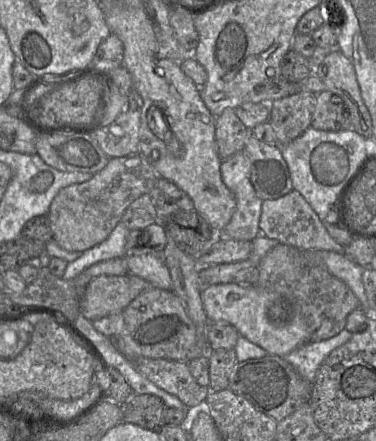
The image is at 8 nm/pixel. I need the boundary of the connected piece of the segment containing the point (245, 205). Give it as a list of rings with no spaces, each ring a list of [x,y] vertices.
[[[241,150],[221,162],[222,180],[236,199],[236,210],[228,225],[217,236],[253,242],[260,233],[262,202],[250,180],[250,159]]]

